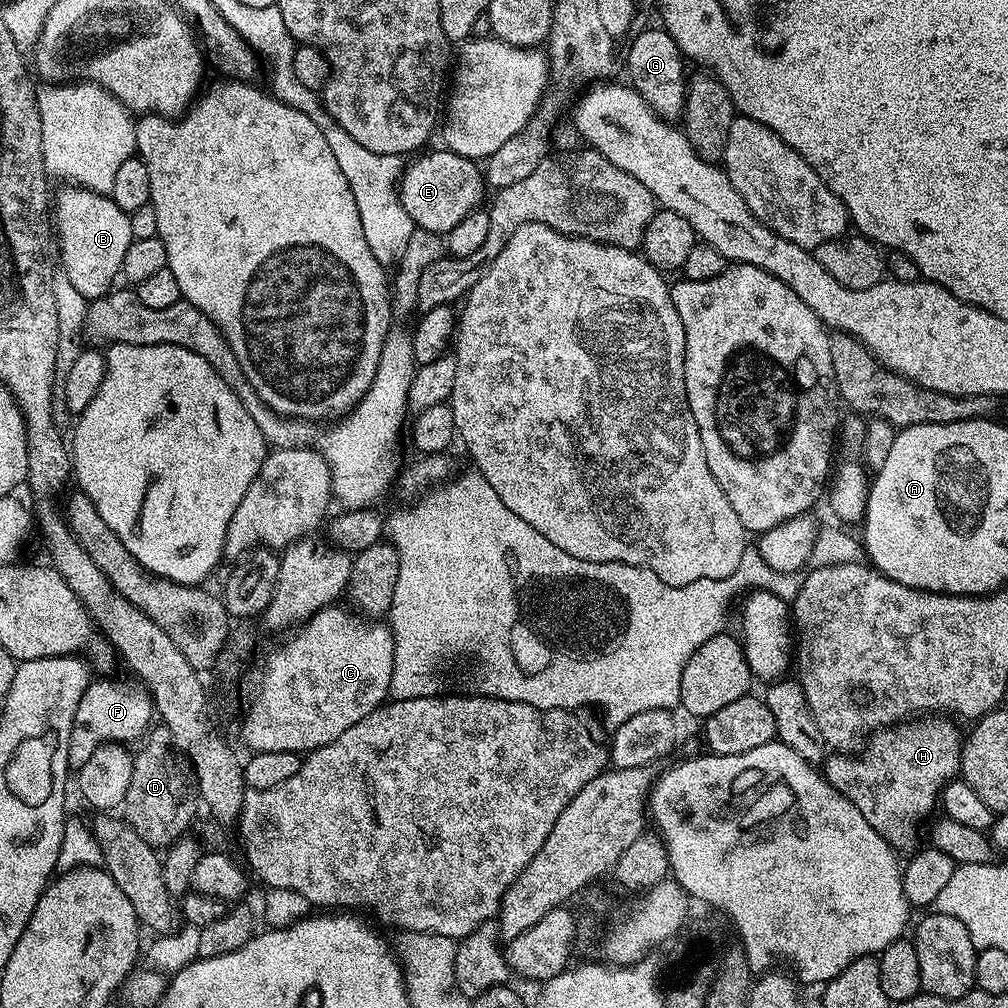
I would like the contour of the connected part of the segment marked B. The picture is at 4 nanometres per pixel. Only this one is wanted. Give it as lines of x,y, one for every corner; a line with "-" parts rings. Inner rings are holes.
79,186
65,187
65,192
54,200
54,232
58,237
58,264
62,275
70,278
74,290
82,294
85,300
91,302
113,291
112,284
121,275
120,267
126,258
126,250
132,245
130,230
130,215
122,211
105,193
92,192
89,188

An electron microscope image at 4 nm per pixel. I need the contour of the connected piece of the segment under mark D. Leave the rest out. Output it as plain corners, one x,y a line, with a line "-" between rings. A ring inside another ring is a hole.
157,723
140,746
140,749
135,749
132,757
133,773
130,774
130,786
126,789
122,816
151,848
160,850
179,841
180,832
191,826
192,819
196,816
198,800
189,781
188,784
184,781
184,776
176,765
177,753
167,724

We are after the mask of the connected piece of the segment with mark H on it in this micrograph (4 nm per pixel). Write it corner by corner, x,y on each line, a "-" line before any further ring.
924,714
895,726
881,728
867,737
866,747
859,754
832,754
822,765
824,779
855,806
858,814
862,814
862,818
866,818
866,822
878,830
878,834
893,850
917,847
916,827
920,820
937,811
940,792
959,773
962,732
951,723
955,724
943,715

